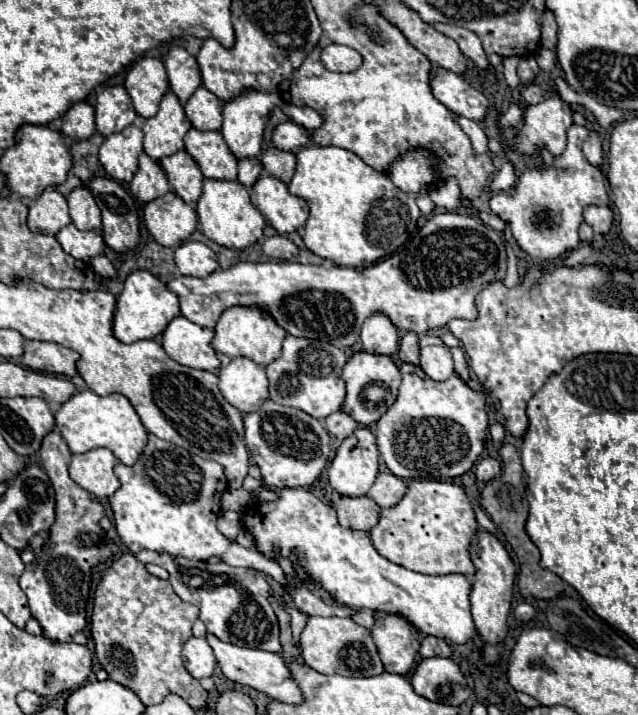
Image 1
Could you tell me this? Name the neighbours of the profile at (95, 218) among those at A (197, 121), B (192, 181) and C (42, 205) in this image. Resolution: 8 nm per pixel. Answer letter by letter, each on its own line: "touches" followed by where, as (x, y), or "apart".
A: apart
B: apart
C: touches (68, 208)

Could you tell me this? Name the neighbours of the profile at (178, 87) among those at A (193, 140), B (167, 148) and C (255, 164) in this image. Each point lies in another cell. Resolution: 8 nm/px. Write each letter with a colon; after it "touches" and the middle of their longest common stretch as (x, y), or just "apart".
A: apart
B: touches (177, 97)
C: apart

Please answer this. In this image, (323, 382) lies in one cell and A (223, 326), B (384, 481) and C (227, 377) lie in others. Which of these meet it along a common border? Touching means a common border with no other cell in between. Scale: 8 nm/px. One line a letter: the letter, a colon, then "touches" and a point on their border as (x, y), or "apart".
A: touches (281, 352)
B: apart
C: touches (267, 380)

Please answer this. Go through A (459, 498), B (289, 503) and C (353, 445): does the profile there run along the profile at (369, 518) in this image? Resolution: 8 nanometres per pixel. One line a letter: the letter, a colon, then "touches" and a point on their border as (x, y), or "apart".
A: touches (377, 521)
B: touches (346, 526)
C: touches (354, 496)

